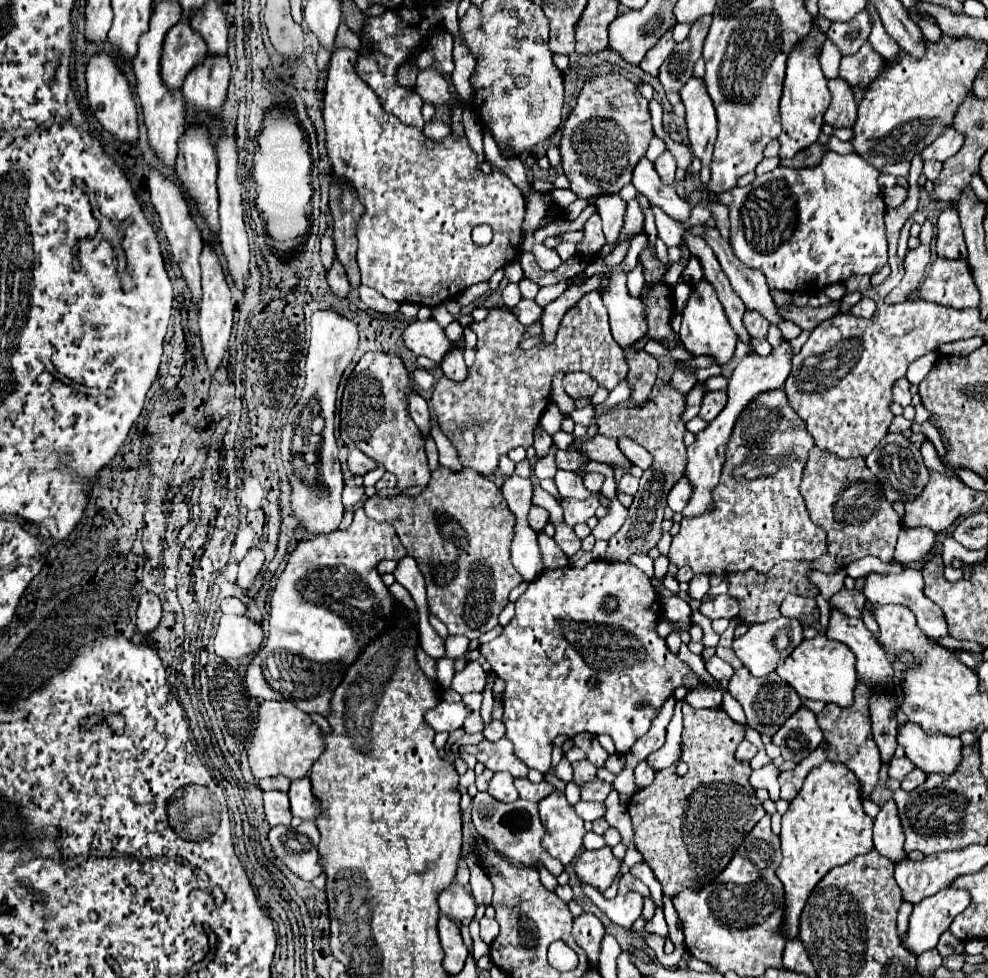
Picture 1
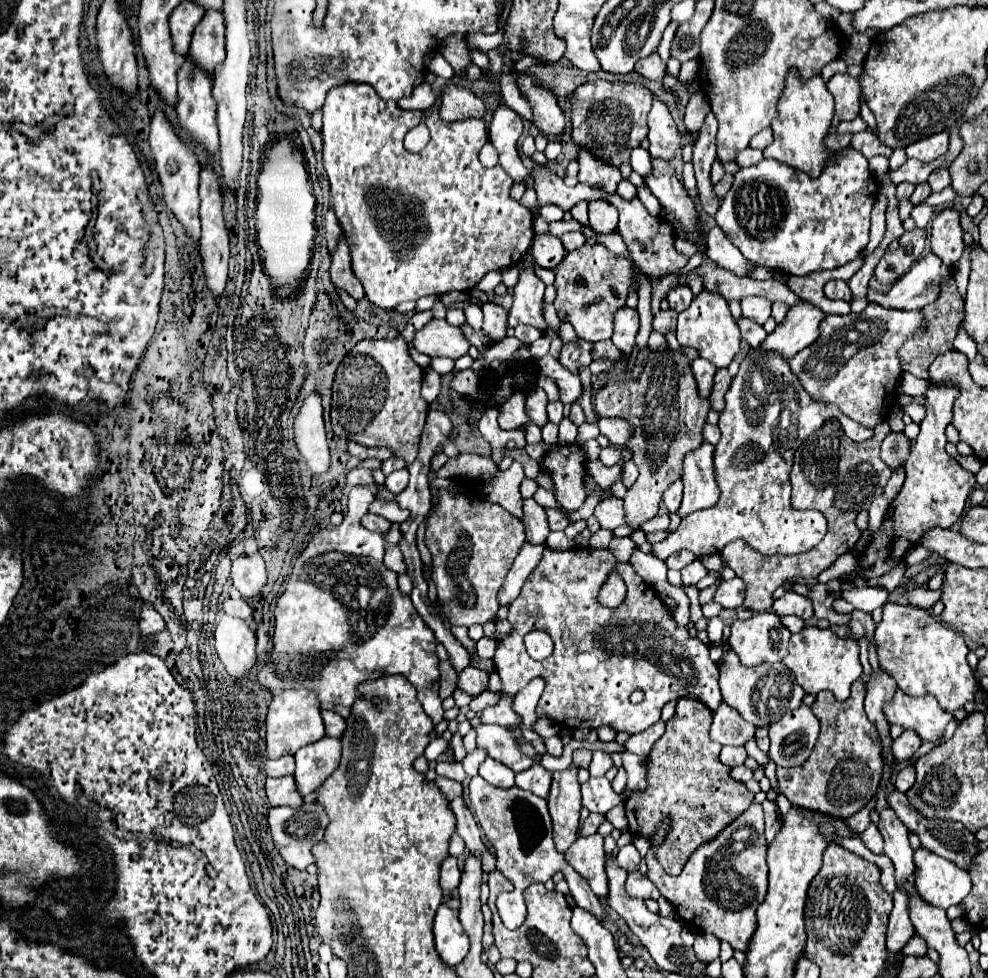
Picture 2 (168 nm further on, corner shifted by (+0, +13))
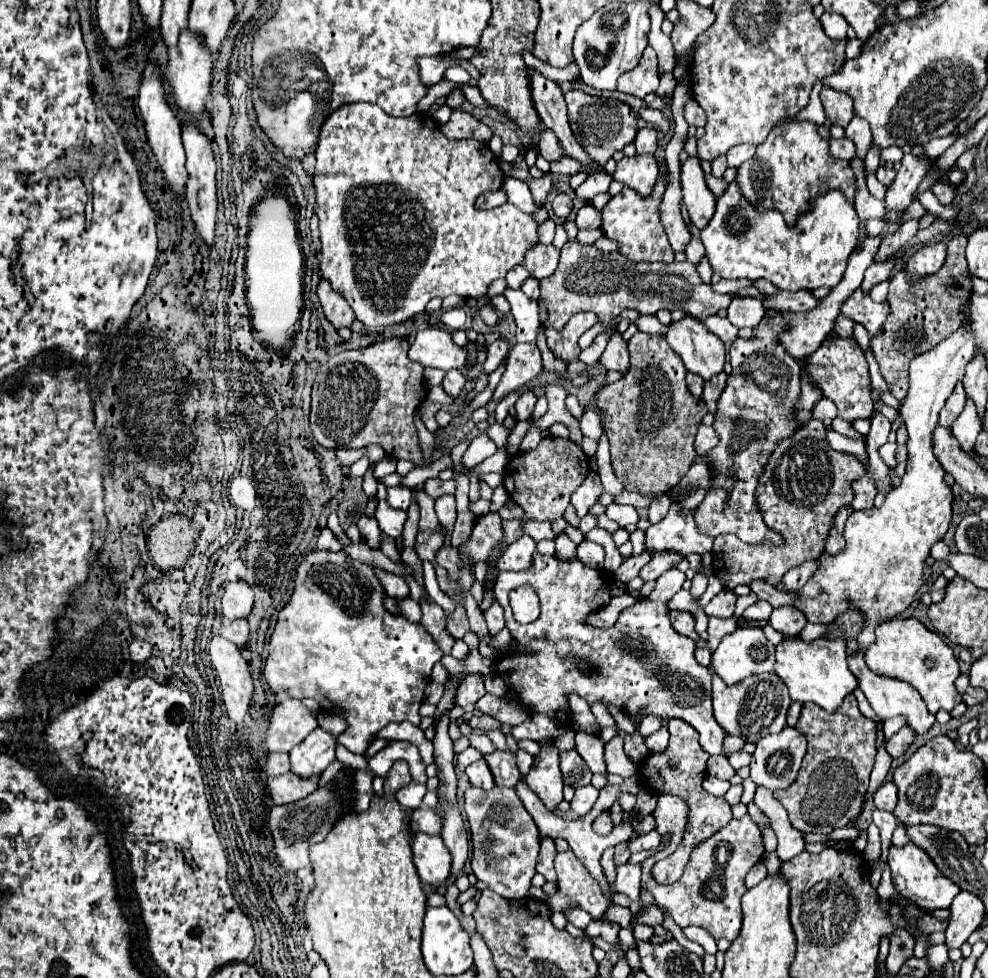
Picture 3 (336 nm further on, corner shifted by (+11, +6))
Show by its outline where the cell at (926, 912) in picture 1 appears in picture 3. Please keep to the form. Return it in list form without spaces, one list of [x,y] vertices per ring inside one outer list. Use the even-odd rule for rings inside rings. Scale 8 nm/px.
[[[908,843],[904,847],[890,845],[888,849],[888,867],[892,873],[892,883],[898,893],[912,899],[918,907],[934,911],[934,909],[948,909],[952,899],[960,893],[960,887],[952,883],[948,877],[940,873],[940,869],[932,863],[932,859],[926,855],[924,849],[916,847],[914,843]]]

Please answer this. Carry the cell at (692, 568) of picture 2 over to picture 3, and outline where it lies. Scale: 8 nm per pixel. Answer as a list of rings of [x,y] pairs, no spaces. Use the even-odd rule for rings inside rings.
[[[534,553],[532,567],[526,571],[500,571],[494,585],[498,603],[504,609],[506,627],[516,643],[534,649],[532,655],[508,655],[496,663],[498,675],[514,689],[528,709],[554,717],[566,707],[566,693],[578,693],[592,703],[606,703],[624,709],[632,719],[642,719],[648,713],[656,713],[664,719],[682,719],[692,725],[700,735],[700,745],[710,755],[722,755],[724,729],[712,715],[712,675],[706,667],[694,659],[694,641],[678,635],[670,625],[668,599],[682,589],[686,575],[674,568],[662,574],[656,581],[654,591],[644,601],[624,609],[618,623],[610,629],[596,629],[586,625],[586,615],[602,609],[610,601],[610,575],[586,567],[580,559],[562,561],[554,555]],[[528,583],[536,589],[542,605],[538,621],[520,625],[512,617],[508,605],[508,591]],[[574,659],[586,659],[596,665],[596,673],[578,671]]]

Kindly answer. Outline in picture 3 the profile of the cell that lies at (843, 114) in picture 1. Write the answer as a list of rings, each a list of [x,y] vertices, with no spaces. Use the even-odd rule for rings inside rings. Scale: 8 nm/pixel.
[[[824,87],[820,91],[820,101],[822,101],[826,117],[832,121],[832,125],[846,127],[850,123],[850,119],[854,117],[854,101],[846,93]]]

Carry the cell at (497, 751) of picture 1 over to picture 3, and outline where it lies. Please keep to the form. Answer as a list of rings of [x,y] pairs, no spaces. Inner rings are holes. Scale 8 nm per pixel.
[[[494,751],[490,755],[484,757],[488,767],[492,769],[494,781],[498,787],[514,787],[520,779],[518,767],[516,767],[516,759],[512,753],[506,751]]]

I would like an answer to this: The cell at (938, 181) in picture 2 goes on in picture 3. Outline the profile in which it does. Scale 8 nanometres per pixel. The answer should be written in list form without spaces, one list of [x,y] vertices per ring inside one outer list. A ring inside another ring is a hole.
[[[934,183],[932,185],[932,191],[936,195],[936,199],[942,203],[942,205],[950,205],[954,199],[956,199],[956,187],[954,185],[948,185],[948,183]]]

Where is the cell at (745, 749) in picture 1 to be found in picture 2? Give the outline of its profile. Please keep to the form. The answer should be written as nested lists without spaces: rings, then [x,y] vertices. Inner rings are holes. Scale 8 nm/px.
[[[723,746],[721,750],[721,762],[727,766],[739,766],[747,758],[745,746]]]

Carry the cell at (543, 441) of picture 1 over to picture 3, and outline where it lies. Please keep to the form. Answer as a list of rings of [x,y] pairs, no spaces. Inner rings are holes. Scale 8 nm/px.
[[[526,391],[526,393],[522,393],[522,395],[518,397],[518,401],[516,401],[516,413],[518,413],[518,419],[520,419],[520,421],[524,421],[524,419],[528,419],[528,417],[532,415],[534,403],[536,403],[534,391]]]

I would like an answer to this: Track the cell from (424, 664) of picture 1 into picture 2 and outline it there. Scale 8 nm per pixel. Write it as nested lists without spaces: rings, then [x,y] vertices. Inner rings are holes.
[[[355,486],[349,494],[349,510],[339,526],[319,530],[307,544],[307,548],[295,560],[293,572],[287,580],[285,592],[275,606],[275,632],[273,648],[269,650],[267,664],[257,672],[261,686],[271,692],[287,688],[307,688],[319,698],[321,708],[333,710],[343,718],[349,716],[349,708],[357,698],[357,684],[383,674],[403,674],[415,688],[423,710],[431,716],[433,724],[443,720],[443,700],[439,698],[439,658],[435,654],[437,640],[427,628],[425,620],[415,612],[411,598],[397,586],[397,574],[383,564],[387,546],[401,544],[403,532],[399,524],[391,524],[387,532],[371,532],[361,526],[375,494],[367,486]]]

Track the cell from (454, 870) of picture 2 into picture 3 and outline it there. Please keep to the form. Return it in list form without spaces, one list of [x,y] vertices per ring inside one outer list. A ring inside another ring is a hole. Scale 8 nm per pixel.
[[[418,831],[412,841],[412,853],[414,865],[424,885],[436,887],[448,879],[452,855],[448,847],[444,847],[440,835],[426,835]]]

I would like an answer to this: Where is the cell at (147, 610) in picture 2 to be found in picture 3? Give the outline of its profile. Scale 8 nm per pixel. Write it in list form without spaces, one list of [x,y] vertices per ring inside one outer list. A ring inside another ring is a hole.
[[[134,639],[130,645],[130,659],[132,663],[146,663],[152,657],[152,645],[142,639]]]

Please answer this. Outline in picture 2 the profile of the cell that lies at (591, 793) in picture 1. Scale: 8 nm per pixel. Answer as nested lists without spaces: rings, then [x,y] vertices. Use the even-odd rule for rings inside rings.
[[[593,752],[593,760],[591,760],[591,766],[589,766],[589,772],[591,772],[593,778],[605,776],[611,766],[613,766],[613,760],[607,752]]]

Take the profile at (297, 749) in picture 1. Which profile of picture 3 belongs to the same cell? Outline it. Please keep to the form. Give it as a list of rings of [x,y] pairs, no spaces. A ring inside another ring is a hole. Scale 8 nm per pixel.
[[[284,699],[270,715],[266,731],[268,751],[290,751],[318,727],[316,717],[298,699]]]

